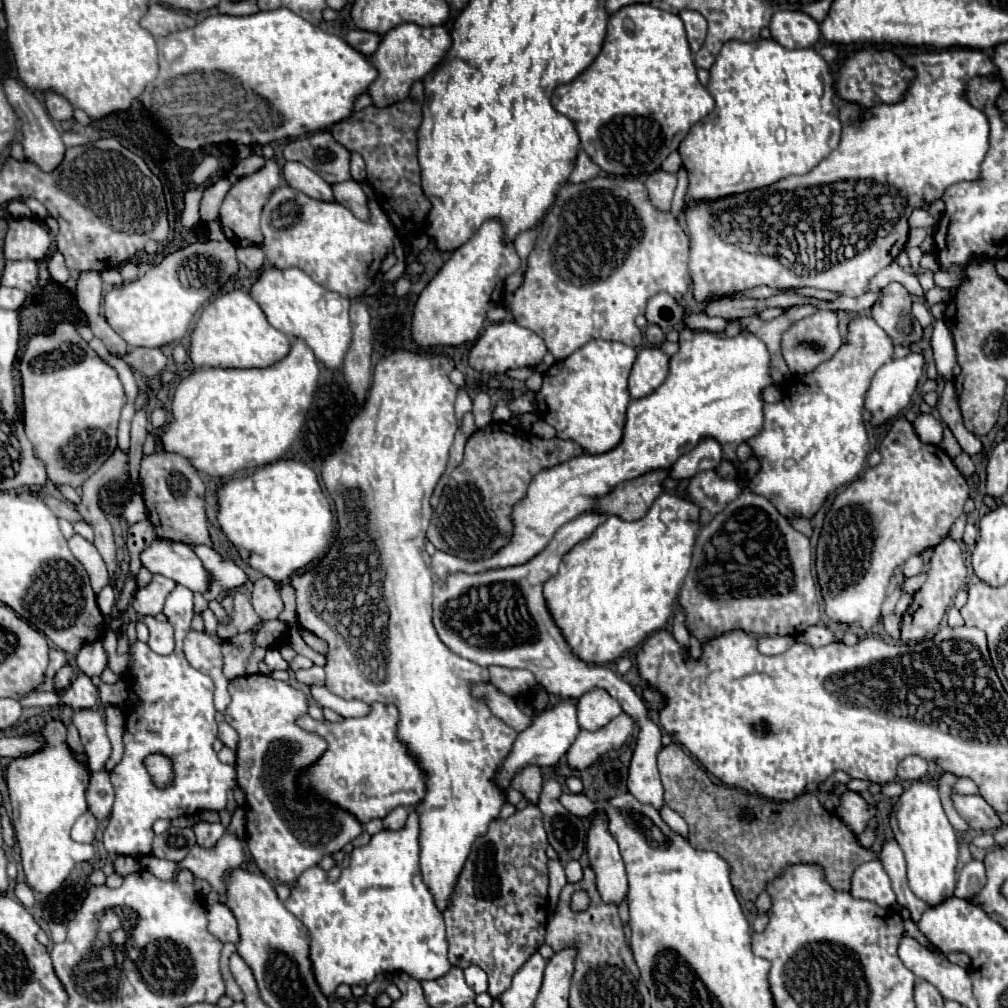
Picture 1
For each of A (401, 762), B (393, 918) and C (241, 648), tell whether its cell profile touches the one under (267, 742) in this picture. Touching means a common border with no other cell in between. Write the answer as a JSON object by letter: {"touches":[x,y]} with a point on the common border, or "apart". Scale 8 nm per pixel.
{"A":{"touches":[312,766]},"B":{"touches":[297,879]},"C":{"touches":[237,677]}}

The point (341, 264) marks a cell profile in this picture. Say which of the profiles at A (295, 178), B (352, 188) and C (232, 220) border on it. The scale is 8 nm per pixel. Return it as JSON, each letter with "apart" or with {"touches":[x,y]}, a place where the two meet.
{"A":{"touches":[306,193]},"B":{"touches":[352,211]},"C":{"touches":[261,214]}}

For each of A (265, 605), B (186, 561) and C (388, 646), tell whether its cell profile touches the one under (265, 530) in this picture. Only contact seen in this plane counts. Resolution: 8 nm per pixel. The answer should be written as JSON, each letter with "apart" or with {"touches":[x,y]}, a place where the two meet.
{"A":{"touches":[268,577]},"B":"apart","C":{"touches":[336,528]}}

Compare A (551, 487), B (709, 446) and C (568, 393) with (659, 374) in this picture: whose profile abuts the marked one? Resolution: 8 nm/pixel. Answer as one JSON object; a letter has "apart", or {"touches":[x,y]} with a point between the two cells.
{"A":{"touches":[658,386]},"B":"apart","C":{"touches":[629,375]}}

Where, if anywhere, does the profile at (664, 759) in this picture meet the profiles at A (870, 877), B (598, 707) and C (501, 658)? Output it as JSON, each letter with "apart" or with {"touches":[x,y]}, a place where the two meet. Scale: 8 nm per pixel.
{"A":{"touches":[865,862]},"B":"apart","C":{"touches":[660,778]}}

